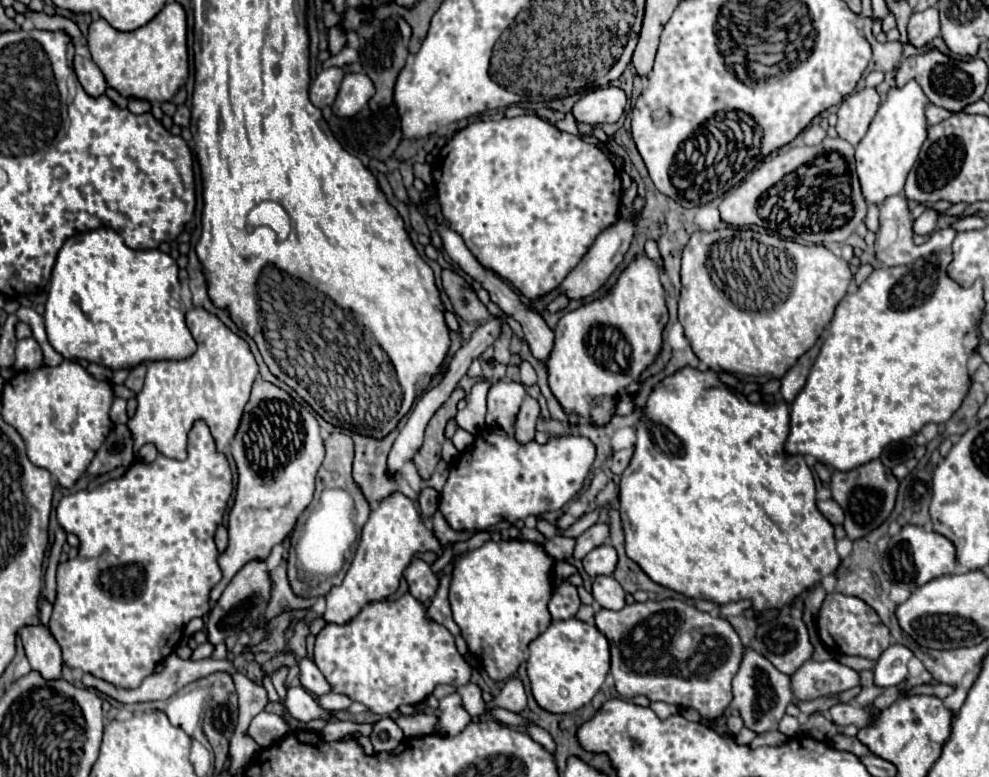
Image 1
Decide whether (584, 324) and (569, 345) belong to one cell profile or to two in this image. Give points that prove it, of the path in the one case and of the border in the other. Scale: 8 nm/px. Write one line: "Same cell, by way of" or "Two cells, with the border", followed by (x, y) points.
Same cell, by way of (577, 335)

